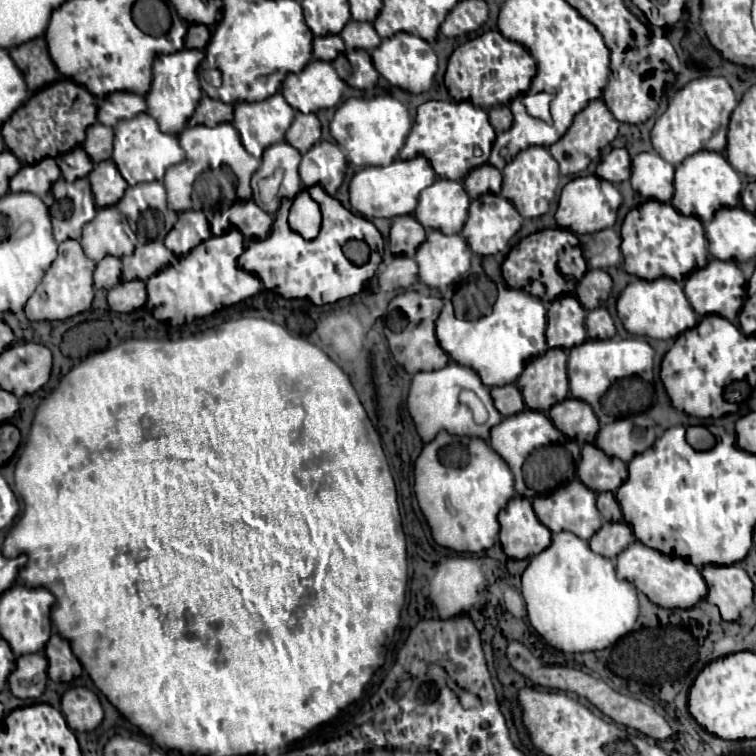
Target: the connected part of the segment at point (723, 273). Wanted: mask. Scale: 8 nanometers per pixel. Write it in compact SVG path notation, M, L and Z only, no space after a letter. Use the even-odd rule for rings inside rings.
M711 258L707 262L707 266L691 272L687 276L687 280L683 282L683 290L685 290L685 296L697 314L701 314L701 316L717 314L727 320L737 318L737 314L743 306L743 300L745 300L745 292L747 292L745 278L741 274L741 270L737 268L737 264L731 260L717 260L717 258Z

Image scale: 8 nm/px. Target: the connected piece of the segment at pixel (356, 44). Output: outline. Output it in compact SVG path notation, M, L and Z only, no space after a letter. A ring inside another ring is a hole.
M349 20L349 24L345 24L345 28L339 34L347 48L363 48L363 50L373 50L377 48L377 44L381 44L379 34L375 32L371 22L357 22L357 20Z

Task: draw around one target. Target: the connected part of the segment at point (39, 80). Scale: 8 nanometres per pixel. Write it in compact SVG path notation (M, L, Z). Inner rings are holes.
M35 38L21 46L15 46L9 50L9 54L13 56L17 68L21 68L29 92L37 92L43 86L49 86L61 78L53 60L49 60L49 52L43 38Z

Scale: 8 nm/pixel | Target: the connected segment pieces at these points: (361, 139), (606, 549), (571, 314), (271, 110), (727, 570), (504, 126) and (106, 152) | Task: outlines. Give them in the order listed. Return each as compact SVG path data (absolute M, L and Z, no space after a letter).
M389 94L373 98L349 98L337 108L329 124L329 130L331 136L337 140L337 144L345 150L349 162L357 166L391 164L397 158L411 130L411 118L407 108Z
M605 520L603 526L591 536L589 546L593 552L605 556L605 558L615 558L623 548L627 548L633 542L633 530L625 522L609 522Z
M575 296L555 300L547 312L547 346L569 350L585 340L585 310Z
M275 94L269 96L269 100L235 104L233 126L239 130L245 149L255 157L261 157L269 144L277 144L285 138L293 116L293 108L281 100L281 94Z
M739 564L705 566L701 570L709 588L705 602L719 606L721 618L727 622L737 621L745 606L753 604L753 582Z
M495 106L495 108L491 108L489 110L489 122L493 124L497 134L509 130L511 122L513 122L513 114L511 114L509 106Z
M99 122L91 124L83 148L95 164L101 160L109 160L113 152L113 128Z

